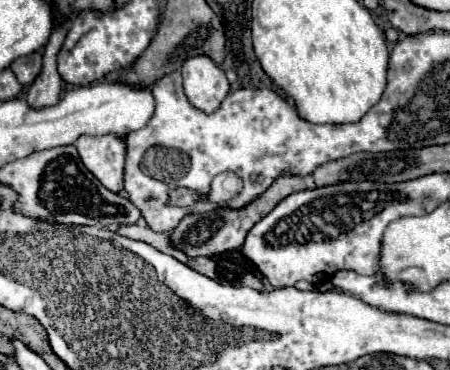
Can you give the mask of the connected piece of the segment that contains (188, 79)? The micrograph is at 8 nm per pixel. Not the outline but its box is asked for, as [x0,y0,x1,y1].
[181,55,229,115]

